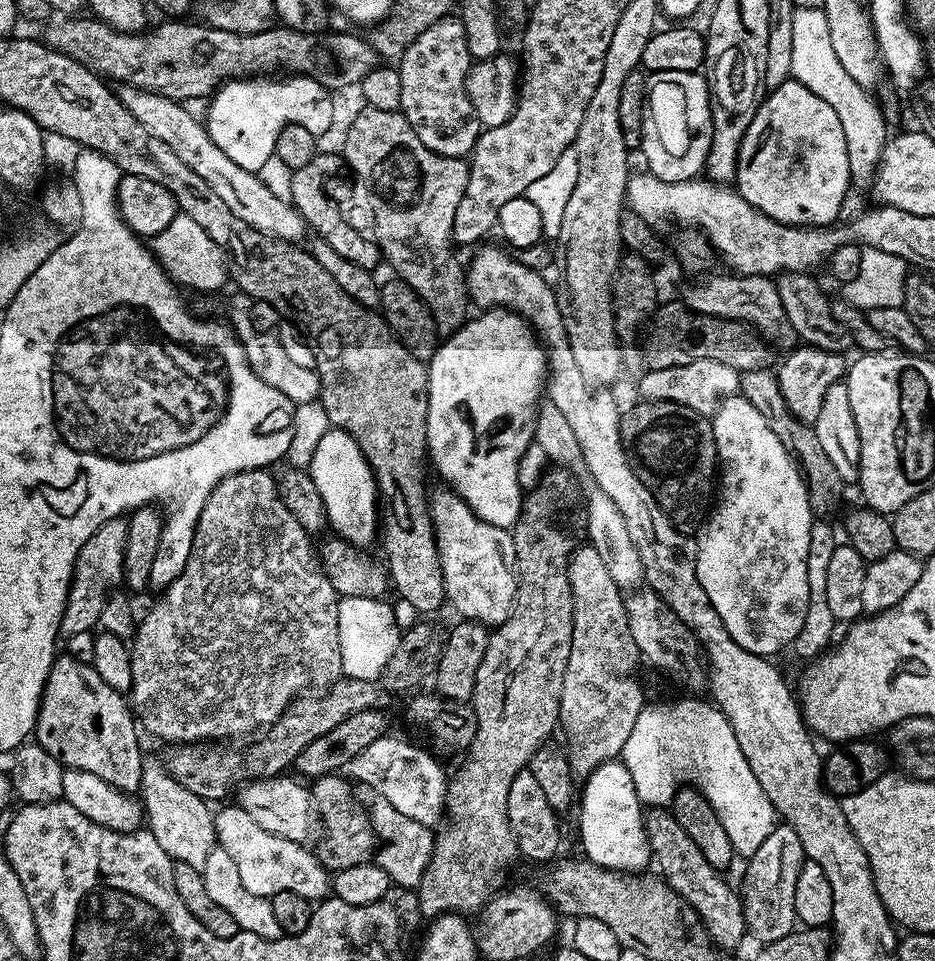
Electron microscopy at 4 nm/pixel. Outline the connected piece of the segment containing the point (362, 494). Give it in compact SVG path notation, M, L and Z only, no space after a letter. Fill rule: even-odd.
M329 427L322 434L322 442L318 442L318 450L314 450L314 458L310 465L310 475L325 503L326 514L331 531L341 540L355 546L364 546L378 536L378 489L376 474L368 465L364 451L348 432L340 428Z

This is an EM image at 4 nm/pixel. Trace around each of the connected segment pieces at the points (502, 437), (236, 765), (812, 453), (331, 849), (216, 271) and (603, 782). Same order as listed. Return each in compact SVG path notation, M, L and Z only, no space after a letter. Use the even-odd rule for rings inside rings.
M490 308L476 315L437 347L426 452L428 456L432 455L433 466L444 479L441 481L463 498L474 515L490 526L511 529L520 517L522 507L518 466L522 454L526 454L534 442L537 411L542 404L550 364L545 349L537 343L537 333L520 313L509 312L506 308Z
M342 676L323 694L293 700L286 711L259 737L261 740L250 745L245 752L223 752L220 746L209 747L212 748L209 752L203 752L200 749L203 747L196 744L173 747L173 752L166 757L168 773L198 798L207 802L220 800L230 795L232 788L234 792L249 780L269 780L272 776L287 773L298 754L310 742L321 738L352 714L375 709L379 705L380 694L381 689L375 681Z
M758 368L743 373L740 377L740 392L754 406L766 422L770 422L770 430L778 434L778 442L786 446L786 450L796 461L796 466L804 477L804 483L808 486L808 501L812 507L813 517L828 518L831 512L840 504L840 499L844 496L846 482L834 470L834 462L826 458L826 450L822 450L822 442L818 442L818 434L815 427L804 424L786 406L786 398L782 396L782 390L776 381L775 371L768 368Z
M340 774L318 777L310 784L312 802L322 828L324 824L324 837L321 838L320 845L315 845L314 851L320 865L332 874L350 866L369 863L378 848L376 832L372 828L372 819L368 817L367 807L363 803L355 804L356 796L352 793L352 788L354 789L353 781Z
M178 214L162 234L151 237L152 255L163 266L164 271L185 289L198 288L200 291L216 292L230 280L230 261L223 249L194 218Z
M619 759L607 760L591 769L586 779L584 789L578 792L583 855L600 868L625 874L643 873L650 864L648 833L644 830L645 813L630 772Z

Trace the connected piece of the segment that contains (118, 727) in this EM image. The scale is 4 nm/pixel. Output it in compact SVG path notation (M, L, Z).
M67 654L57 655L52 669L45 675L46 686L38 698L36 709L35 743L45 748L59 760L65 769L77 768L90 774L98 774L102 782L114 786L119 792L135 793L140 787L144 756L136 741L138 724L129 701L115 692L98 674L98 670L86 662L78 662Z

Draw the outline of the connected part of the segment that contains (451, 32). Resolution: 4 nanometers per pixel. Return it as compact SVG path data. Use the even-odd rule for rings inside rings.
M445 18L434 22L434 26L430 26L428 30L422 30L422 34L418 34L414 42L410 42L398 61L398 71L402 78L402 102L399 111L410 122L414 134L418 134L422 146L443 156L467 157L475 148L476 139L482 131L466 86L468 69L473 63L472 55L468 52L464 24L459 18Z

